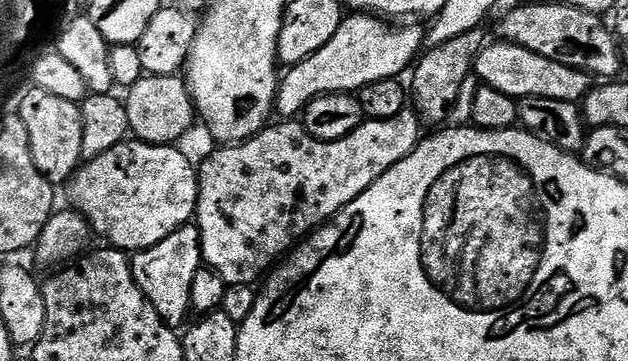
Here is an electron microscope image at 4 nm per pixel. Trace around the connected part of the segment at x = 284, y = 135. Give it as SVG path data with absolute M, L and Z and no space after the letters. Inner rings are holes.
M409 108L399 112L399 116L391 116L391 120L366 120L355 132L343 136L343 140L330 142L315 140L300 121L281 120L278 123L278 126L266 125L261 133L246 142L217 148L197 172L199 196L195 225L201 233L201 256L204 265L214 270L226 287L256 283L256 278L260 279L282 255L292 251L295 244L318 226L324 226L372 182L379 180L383 172L406 158L423 137L421 122Z

